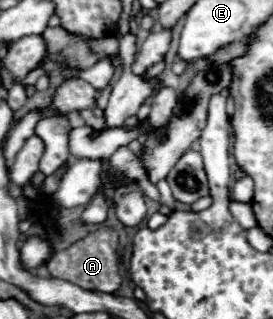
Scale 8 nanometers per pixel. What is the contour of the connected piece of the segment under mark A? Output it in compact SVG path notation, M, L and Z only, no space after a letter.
M98 227L96 231L88 233L84 239L70 245L66 251L54 253L46 267L52 277L70 281L88 291L102 291L102 293L116 293L122 285L122 277L118 271L118 233L112 227Z

